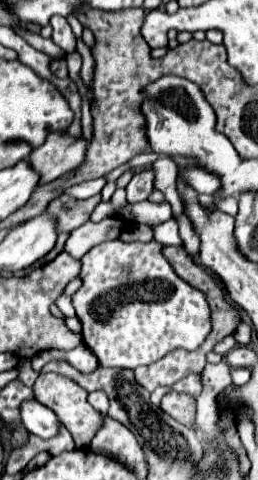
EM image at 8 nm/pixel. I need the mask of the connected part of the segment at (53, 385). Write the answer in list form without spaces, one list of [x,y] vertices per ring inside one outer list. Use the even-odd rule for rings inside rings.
[[[39,373],[35,385],[35,399],[39,403],[43,403],[45,407],[49,407],[51,411],[57,413],[57,417],[61,419],[61,423],[67,427],[67,431],[73,435],[77,449],[85,449],[89,445],[89,441],[93,439],[93,435],[97,433],[97,429],[101,429],[103,425],[103,415],[99,411],[95,411],[89,401],[87,401],[87,391],[81,389],[73,379],[63,377],[59,373]]]

